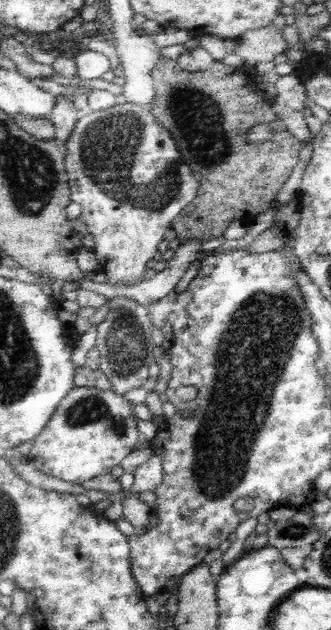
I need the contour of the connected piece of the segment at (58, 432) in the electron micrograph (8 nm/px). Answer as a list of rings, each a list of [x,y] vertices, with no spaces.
[[[74,387],[57,403],[48,423],[32,441],[26,459],[40,473],[81,484],[92,476],[106,473],[143,440],[135,417],[135,405],[113,391],[96,387]]]

